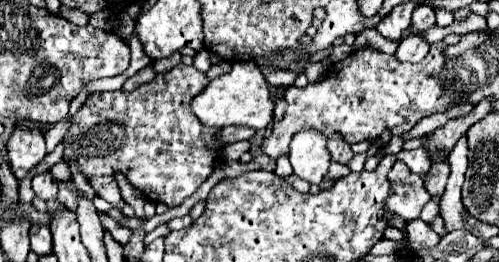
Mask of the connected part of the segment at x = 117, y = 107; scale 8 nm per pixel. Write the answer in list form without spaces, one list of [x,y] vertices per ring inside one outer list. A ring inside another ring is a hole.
[[[178,63],[170,73],[158,73],[150,83],[140,85],[132,93],[112,91],[112,93],[94,93],[86,99],[86,103],[70,117],[72,127],[66,131],[64,155],[62,161],[74,159],[78,163],[80,173],[86,179],[100,175],[124,173],[128,183],[144,193],[146,199],[154,203],[164,203],[168,207],[178,207],[186,197],[190,197],[210,175],[214,165],[220,159],[220,151],[224,143],[218,143],[214,137],[220,135],[220,129],[204,127],[190,109],[192,99],[208,85],[208,77],[200,73],[196,67],[188,67]]]

